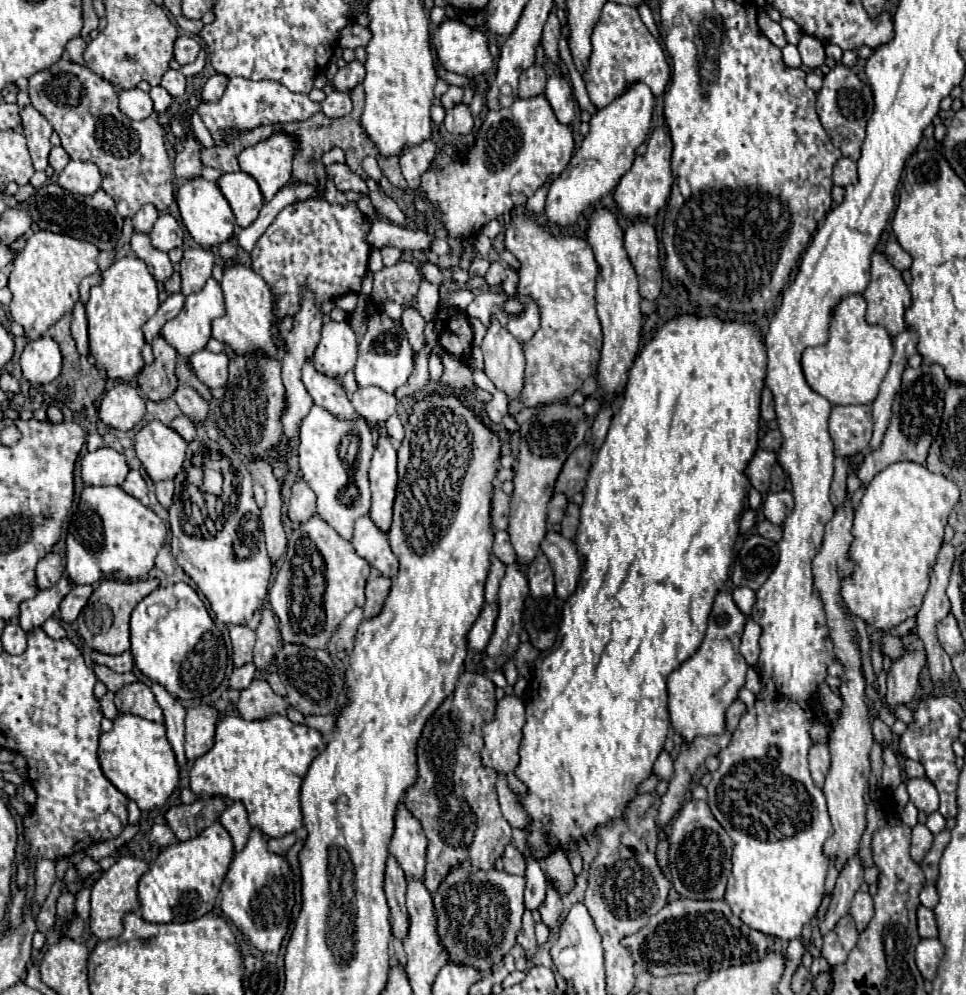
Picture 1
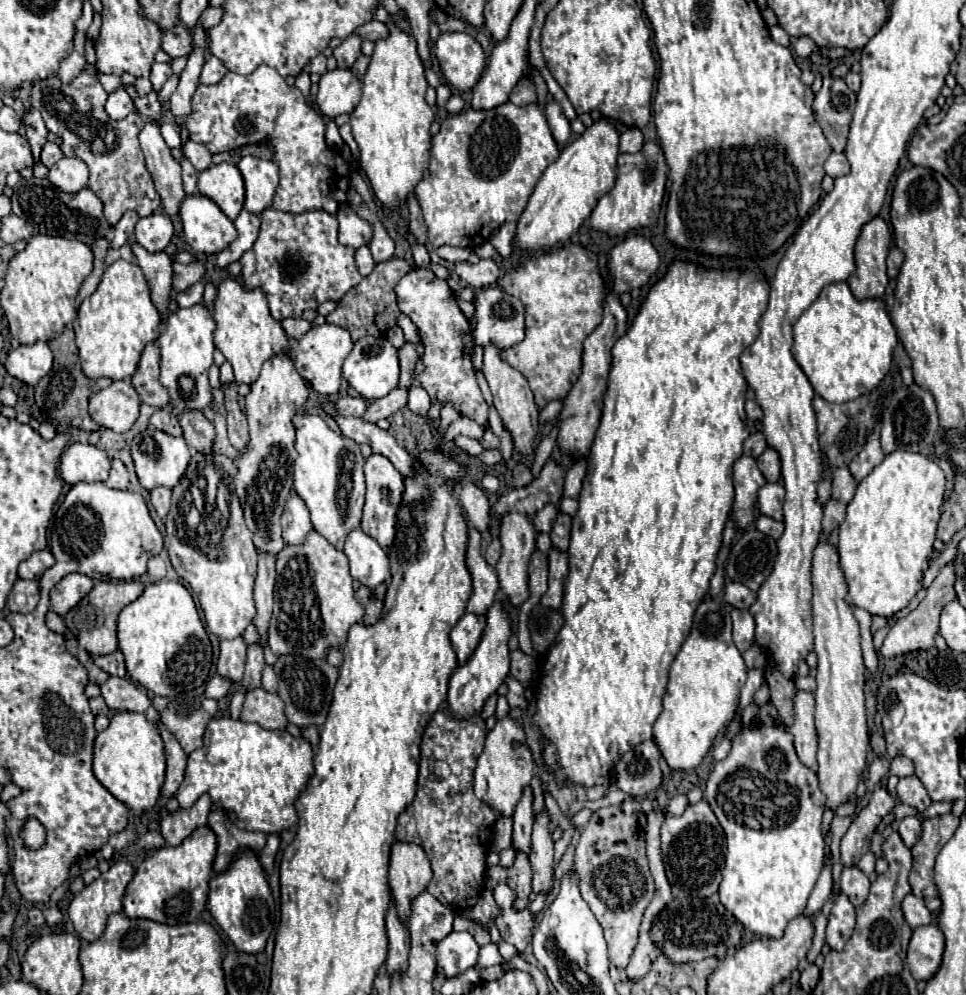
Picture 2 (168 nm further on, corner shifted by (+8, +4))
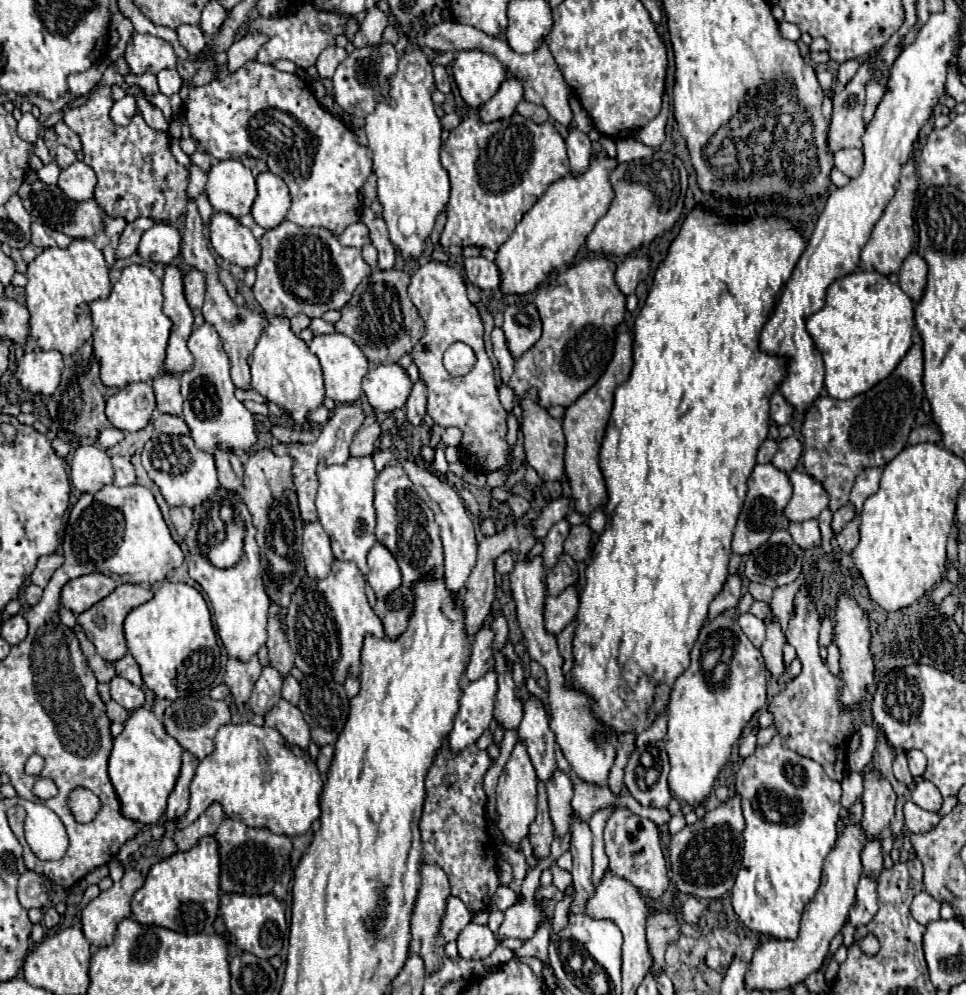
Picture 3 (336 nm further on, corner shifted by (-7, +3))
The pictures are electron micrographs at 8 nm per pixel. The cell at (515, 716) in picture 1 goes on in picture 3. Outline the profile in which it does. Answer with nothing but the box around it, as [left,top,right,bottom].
[496,741,536,851]

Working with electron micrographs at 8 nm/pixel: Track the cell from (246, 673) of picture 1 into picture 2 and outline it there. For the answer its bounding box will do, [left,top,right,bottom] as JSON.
[205,674,233,700]

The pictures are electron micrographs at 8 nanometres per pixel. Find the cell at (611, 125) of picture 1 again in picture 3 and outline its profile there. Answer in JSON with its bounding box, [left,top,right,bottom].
[496,159,616,293]

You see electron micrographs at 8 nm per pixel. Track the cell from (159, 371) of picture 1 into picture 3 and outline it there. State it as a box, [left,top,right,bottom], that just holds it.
[154,373,182,415]

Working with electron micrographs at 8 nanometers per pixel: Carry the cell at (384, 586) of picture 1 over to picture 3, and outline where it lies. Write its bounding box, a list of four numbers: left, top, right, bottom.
[374,585,414,639]

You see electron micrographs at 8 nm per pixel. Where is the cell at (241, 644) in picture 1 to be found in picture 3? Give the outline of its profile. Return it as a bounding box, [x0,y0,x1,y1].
[224,655,262,705]

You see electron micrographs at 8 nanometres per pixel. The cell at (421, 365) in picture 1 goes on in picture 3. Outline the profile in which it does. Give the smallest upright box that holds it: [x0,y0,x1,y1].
[350,417,380,457]

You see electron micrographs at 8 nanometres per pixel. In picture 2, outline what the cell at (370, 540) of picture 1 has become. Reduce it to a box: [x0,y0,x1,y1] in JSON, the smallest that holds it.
[343,528,391,588]

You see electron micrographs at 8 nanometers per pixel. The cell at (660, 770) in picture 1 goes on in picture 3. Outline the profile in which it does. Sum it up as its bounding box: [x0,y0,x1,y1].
[624,741,672,809]

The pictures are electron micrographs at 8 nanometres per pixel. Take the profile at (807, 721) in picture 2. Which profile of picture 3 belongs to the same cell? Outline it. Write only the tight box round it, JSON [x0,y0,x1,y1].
[768,579,856,781]

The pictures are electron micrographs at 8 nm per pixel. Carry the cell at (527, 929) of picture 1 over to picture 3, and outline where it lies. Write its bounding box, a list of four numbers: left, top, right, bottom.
[530,781,554,859]

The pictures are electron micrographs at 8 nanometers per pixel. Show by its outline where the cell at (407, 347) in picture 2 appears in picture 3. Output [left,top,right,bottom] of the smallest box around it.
[406,381,426,427]

